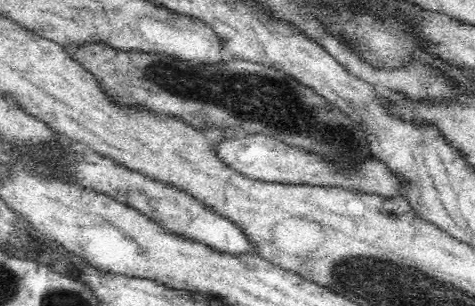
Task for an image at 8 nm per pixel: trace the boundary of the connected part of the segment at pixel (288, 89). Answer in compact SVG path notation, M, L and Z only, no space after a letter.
M90 41L84 45L66 45L64 52L95 77L98 85L101 85L101 92L105 93L110 101L124 109L137 107L153 115L173 117L198 131L214 136L222 131L272 136L290 147L313 153L316 157L329 161L337 173L352 173L373 157L370 151L370 136L366 135L366 130L362 128L359 120L350 117L342 108L330 104L292 75L262 63L226 57L223 62L194 65L166 54L114 49L100 41Z

